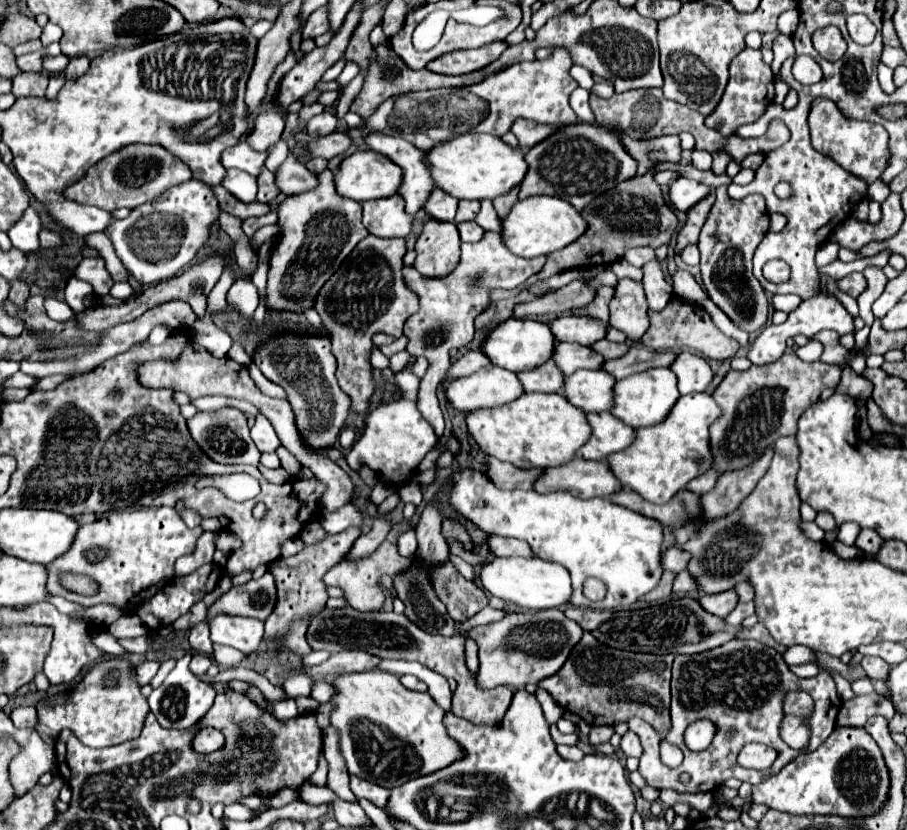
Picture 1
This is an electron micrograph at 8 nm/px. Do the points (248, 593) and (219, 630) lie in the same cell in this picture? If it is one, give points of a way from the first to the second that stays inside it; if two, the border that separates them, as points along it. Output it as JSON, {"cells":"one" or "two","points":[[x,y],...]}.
{"cells":"two","points":[[209,618],[215,617],[217,614],[223,613],[231,616],[254,618],[265,622]]}

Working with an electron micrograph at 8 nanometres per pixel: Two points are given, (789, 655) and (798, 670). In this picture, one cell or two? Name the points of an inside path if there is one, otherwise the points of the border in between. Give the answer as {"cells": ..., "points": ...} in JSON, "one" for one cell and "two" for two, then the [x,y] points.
{"cells":"two","points":[[789,667],[796,665],[804,665],[807,663],[814,663],[814,665],[818,665],[818,667],[820,667],[821,670]]}

